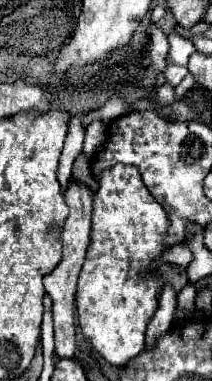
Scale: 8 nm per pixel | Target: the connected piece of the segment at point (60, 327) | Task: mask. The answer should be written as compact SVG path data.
M70 181L66 189L66 205L70 207L70 215L66 219L66 225L62 229L62 261L56 265L56 269L44 277L46 293L52 299L52 317L54 317L54 339L56 339L56 355L62 359L72 359L76 351L76 331L74 331L74 295L76 295L76 281L82 269L82 263L86 259L86 249L90 243L90 227L92 227L92 193L86 185Z

